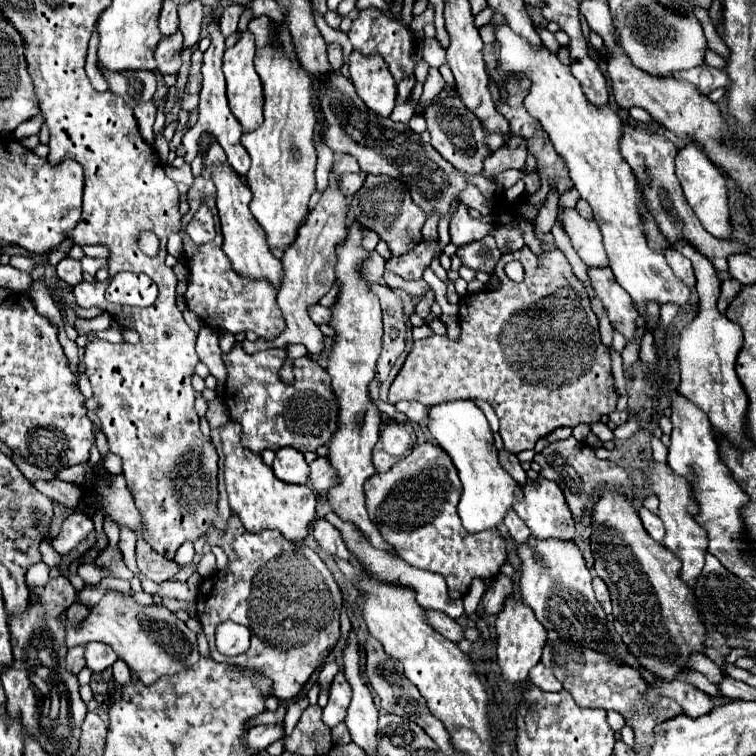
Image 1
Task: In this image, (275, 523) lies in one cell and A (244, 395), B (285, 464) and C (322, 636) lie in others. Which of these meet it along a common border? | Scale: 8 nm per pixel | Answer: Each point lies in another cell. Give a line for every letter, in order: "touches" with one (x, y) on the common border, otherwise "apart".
A: touches (241, 437)
B: touches (282, 480)
C: touches (264, 529)

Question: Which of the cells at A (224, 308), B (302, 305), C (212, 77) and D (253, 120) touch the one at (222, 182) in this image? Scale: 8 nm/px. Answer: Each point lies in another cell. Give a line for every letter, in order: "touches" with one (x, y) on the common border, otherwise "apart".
A: touches (238, 274)
B: touches (284, 274)
C: touches (234, 170)
D: apart

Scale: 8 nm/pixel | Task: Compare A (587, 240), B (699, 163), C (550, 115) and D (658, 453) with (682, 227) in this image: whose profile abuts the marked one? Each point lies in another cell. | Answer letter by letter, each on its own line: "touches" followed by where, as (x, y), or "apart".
A: apart
B: touches (690, 204)
C: touches (627, 161)
D: apart

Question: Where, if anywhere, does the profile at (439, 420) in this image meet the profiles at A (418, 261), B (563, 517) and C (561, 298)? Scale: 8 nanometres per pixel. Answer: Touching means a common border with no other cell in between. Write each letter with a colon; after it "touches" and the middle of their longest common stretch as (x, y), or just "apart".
A: apart
B: touches (518, 497)
C: touches (451, 400)

